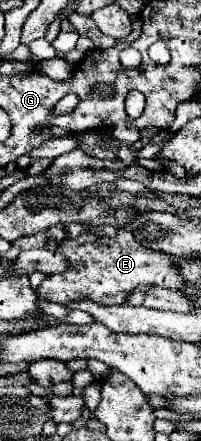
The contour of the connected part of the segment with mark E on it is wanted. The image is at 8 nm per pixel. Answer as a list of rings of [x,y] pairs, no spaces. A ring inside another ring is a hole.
[[[120,228],[116,236],[106,238],[106,236],[84,236],[76,240],[66,242],[66,252],[72,254],[68,256],[68,270],[62,274],[48,276],[42,286],[38,288],[38,296],[68,306],[70,302],[78,298],[88,298],[88,300],[98,300],[100,304],[126,304],[130,294],[136,288],[142,286],[162,286],[168,290],[182,290],[184,288],[184,278],[176,266],[176,260],[170,258],[164,252],[154,252],[150,248],[142,248],[132,236],[130,230]]]

